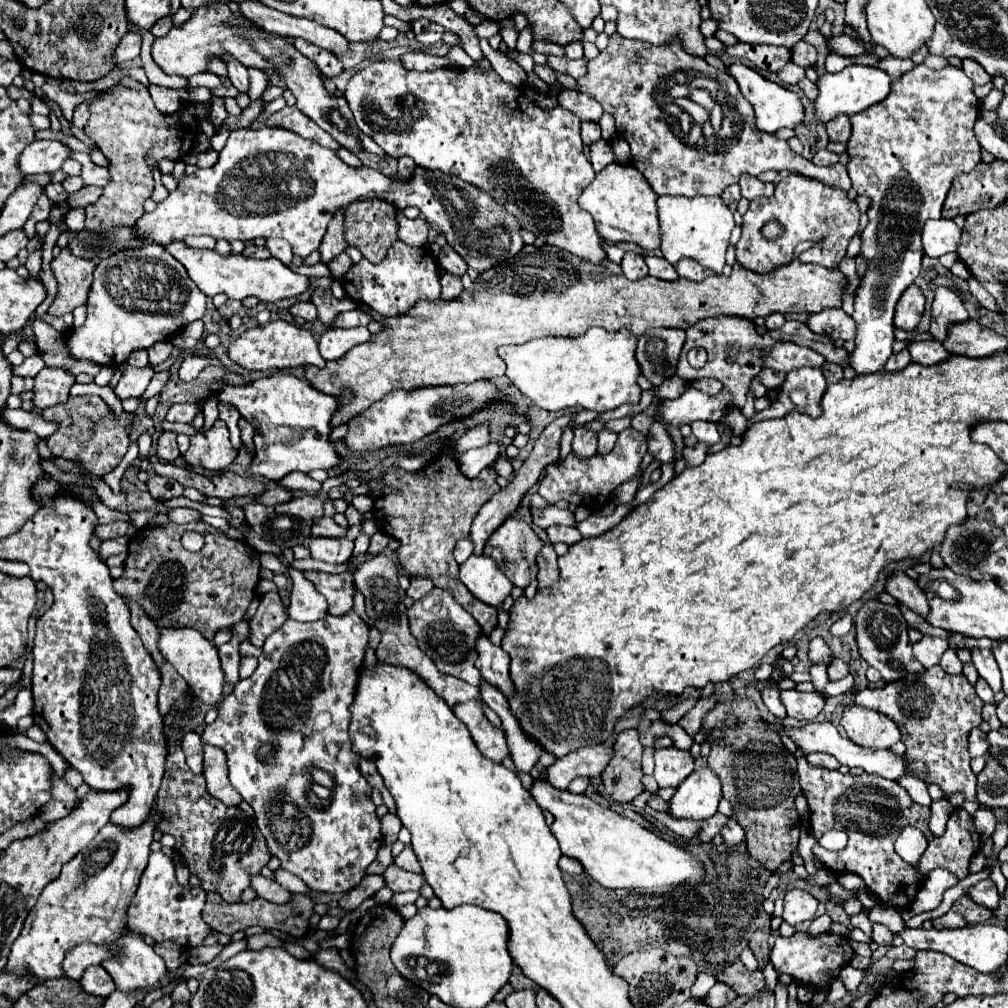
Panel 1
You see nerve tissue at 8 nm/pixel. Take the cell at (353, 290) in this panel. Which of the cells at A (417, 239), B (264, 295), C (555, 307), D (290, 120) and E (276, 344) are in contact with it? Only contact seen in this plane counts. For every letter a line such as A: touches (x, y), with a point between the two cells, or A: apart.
A: touches (411, 245)
B: apart
C: touches (405, 311)
D: apart
E: apart

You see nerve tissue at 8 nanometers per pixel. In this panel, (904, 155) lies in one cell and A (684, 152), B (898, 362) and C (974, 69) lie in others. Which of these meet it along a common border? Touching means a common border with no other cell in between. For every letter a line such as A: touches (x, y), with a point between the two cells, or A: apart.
A: touches (848, 175)
B: touches (886, 361)
C: touches (967, 76)

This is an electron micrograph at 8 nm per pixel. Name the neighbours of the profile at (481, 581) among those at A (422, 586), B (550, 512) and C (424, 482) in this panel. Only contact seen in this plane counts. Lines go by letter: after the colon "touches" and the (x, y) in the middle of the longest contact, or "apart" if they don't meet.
A: apart
B: apart
C: touches (471, 592)

